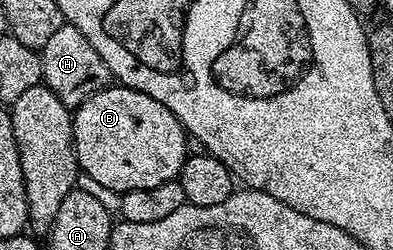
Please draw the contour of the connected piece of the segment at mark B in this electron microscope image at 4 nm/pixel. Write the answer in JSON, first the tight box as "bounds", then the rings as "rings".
{"bounds":[73,86,187,193],"rings":[[[111,86],[92,94],[88,102],[73,109],[74,153],[78,159],[80,172],[88,175],[100,185],[119,193],[132,190],[148,190],[148,186],[160,186],[160,182],[175,179],[182,163],[186,161],[187,131],[182,123],[156,98],[137,92],[131,88]]]}

